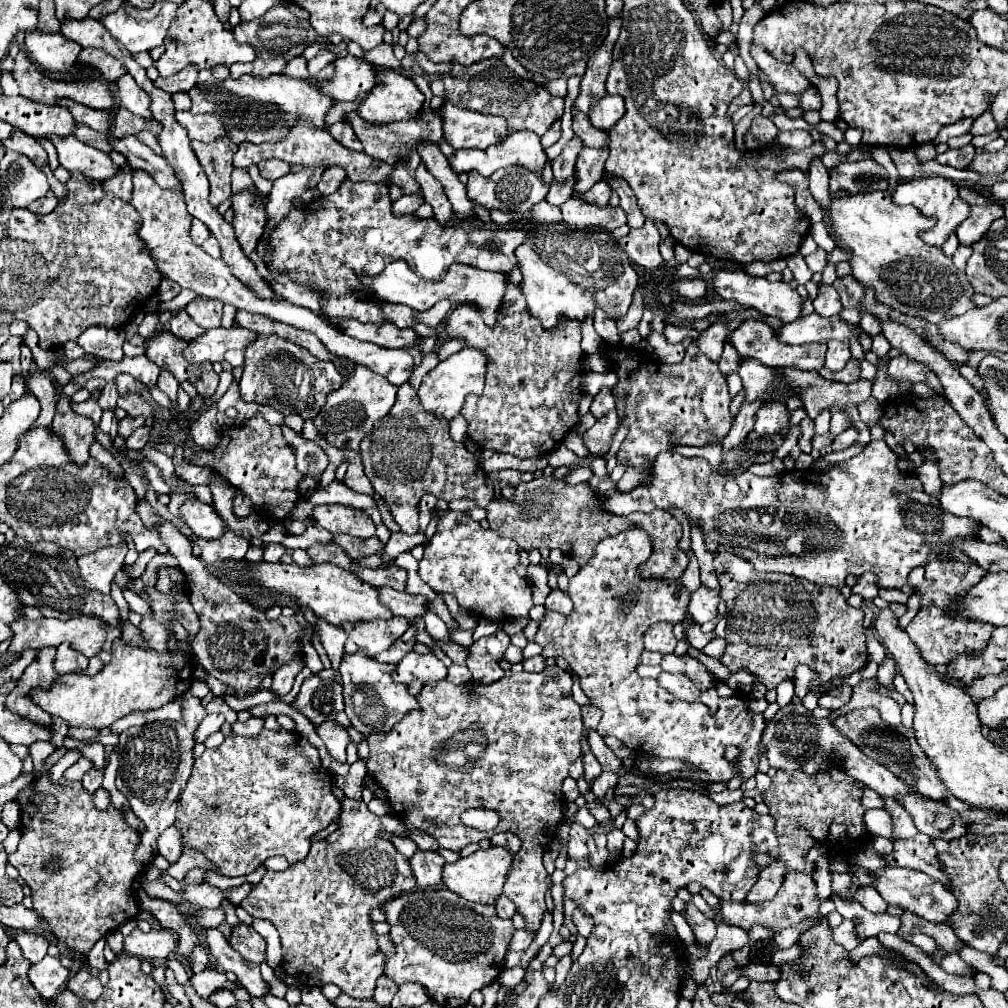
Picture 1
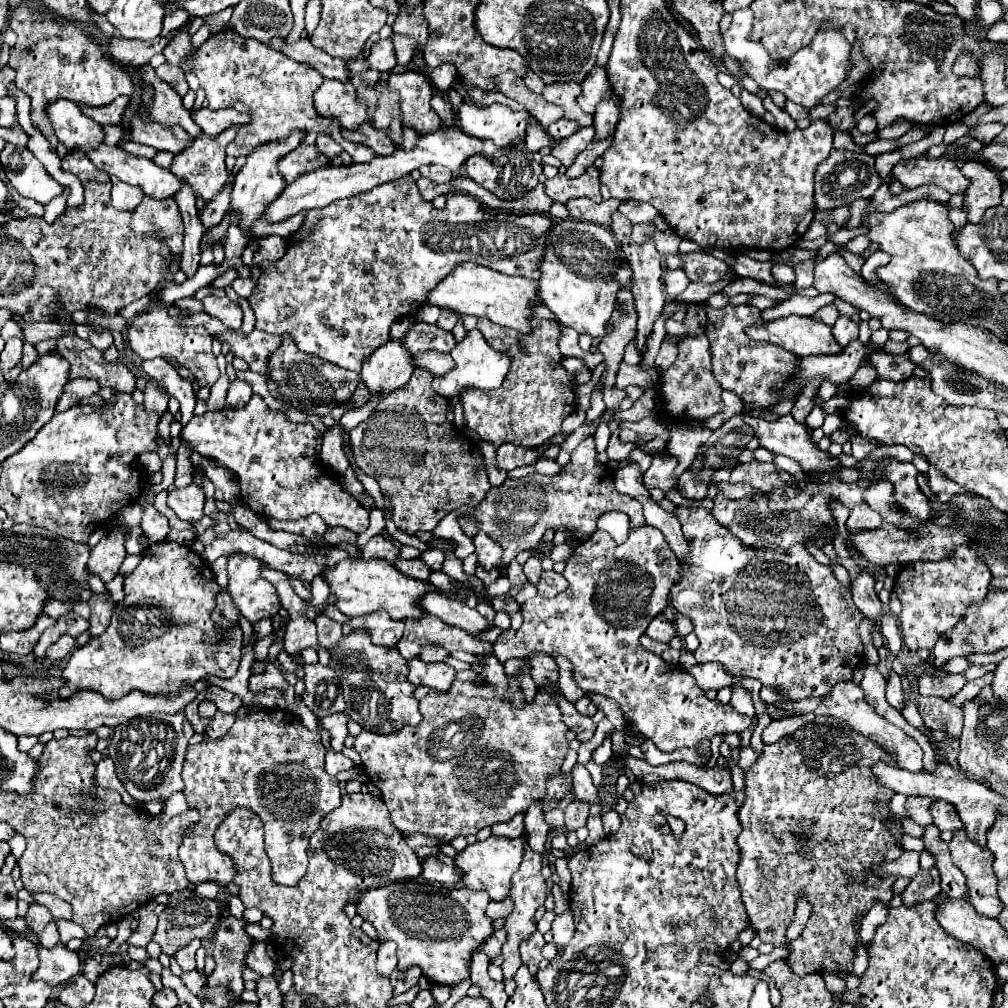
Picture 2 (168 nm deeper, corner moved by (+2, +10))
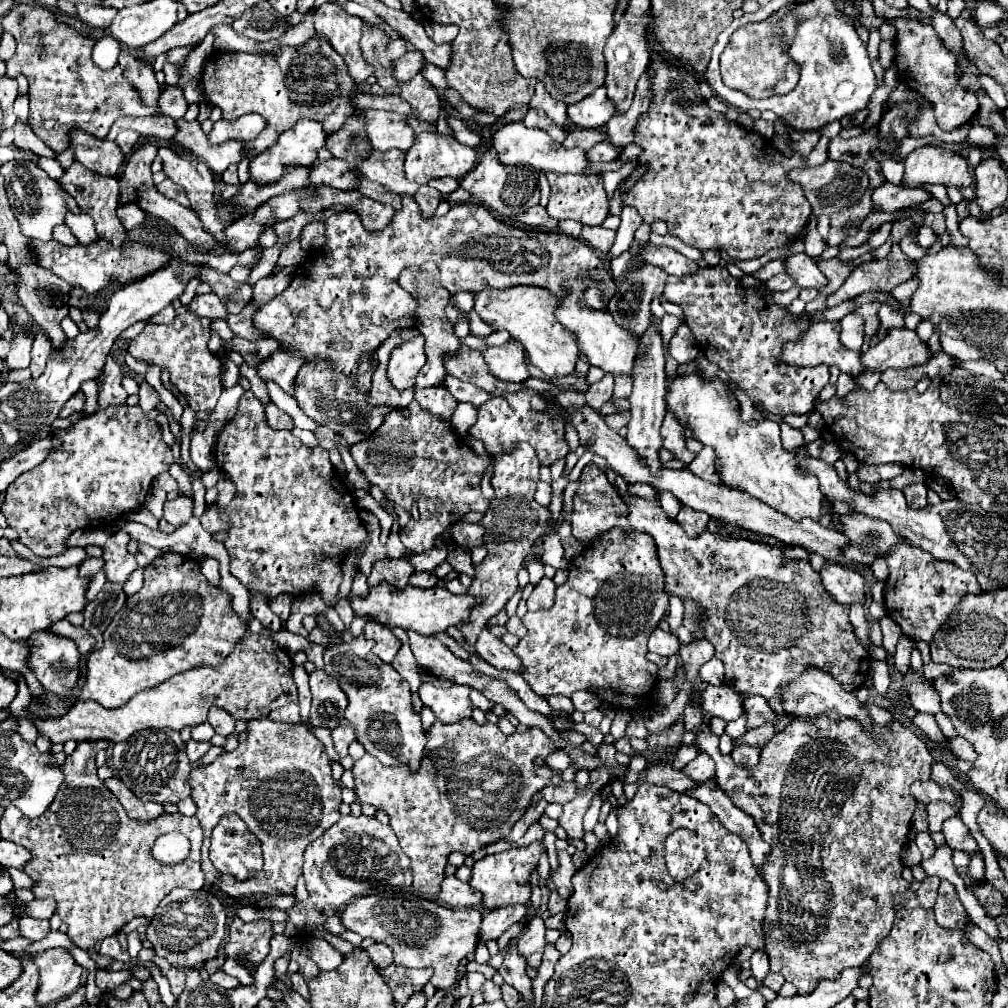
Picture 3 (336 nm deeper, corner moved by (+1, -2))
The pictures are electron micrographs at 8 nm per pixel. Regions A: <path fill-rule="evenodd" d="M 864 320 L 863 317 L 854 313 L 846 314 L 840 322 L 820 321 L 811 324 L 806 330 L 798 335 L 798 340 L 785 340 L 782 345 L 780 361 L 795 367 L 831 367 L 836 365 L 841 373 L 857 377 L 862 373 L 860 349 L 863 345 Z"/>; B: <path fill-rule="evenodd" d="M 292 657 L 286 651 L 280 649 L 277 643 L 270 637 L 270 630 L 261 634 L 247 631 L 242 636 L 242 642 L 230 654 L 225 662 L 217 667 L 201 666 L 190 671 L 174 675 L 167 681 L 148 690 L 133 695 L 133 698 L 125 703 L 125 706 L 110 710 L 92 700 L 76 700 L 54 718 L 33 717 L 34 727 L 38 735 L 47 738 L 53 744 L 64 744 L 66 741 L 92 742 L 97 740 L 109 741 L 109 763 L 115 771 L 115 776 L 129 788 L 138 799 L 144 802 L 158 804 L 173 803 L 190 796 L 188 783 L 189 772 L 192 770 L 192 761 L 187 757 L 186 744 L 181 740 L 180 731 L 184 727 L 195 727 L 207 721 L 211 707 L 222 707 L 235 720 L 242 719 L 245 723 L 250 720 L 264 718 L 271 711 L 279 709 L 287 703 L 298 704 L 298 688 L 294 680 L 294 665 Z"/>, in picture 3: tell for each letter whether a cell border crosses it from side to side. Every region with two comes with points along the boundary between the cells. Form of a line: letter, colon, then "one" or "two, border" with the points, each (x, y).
A: two, border (840, 322), (839, 342), (846, 348), (859, 352)
B: two, border (179, 731), (168, 727), (162, 729), (144, 728), (111, 745)

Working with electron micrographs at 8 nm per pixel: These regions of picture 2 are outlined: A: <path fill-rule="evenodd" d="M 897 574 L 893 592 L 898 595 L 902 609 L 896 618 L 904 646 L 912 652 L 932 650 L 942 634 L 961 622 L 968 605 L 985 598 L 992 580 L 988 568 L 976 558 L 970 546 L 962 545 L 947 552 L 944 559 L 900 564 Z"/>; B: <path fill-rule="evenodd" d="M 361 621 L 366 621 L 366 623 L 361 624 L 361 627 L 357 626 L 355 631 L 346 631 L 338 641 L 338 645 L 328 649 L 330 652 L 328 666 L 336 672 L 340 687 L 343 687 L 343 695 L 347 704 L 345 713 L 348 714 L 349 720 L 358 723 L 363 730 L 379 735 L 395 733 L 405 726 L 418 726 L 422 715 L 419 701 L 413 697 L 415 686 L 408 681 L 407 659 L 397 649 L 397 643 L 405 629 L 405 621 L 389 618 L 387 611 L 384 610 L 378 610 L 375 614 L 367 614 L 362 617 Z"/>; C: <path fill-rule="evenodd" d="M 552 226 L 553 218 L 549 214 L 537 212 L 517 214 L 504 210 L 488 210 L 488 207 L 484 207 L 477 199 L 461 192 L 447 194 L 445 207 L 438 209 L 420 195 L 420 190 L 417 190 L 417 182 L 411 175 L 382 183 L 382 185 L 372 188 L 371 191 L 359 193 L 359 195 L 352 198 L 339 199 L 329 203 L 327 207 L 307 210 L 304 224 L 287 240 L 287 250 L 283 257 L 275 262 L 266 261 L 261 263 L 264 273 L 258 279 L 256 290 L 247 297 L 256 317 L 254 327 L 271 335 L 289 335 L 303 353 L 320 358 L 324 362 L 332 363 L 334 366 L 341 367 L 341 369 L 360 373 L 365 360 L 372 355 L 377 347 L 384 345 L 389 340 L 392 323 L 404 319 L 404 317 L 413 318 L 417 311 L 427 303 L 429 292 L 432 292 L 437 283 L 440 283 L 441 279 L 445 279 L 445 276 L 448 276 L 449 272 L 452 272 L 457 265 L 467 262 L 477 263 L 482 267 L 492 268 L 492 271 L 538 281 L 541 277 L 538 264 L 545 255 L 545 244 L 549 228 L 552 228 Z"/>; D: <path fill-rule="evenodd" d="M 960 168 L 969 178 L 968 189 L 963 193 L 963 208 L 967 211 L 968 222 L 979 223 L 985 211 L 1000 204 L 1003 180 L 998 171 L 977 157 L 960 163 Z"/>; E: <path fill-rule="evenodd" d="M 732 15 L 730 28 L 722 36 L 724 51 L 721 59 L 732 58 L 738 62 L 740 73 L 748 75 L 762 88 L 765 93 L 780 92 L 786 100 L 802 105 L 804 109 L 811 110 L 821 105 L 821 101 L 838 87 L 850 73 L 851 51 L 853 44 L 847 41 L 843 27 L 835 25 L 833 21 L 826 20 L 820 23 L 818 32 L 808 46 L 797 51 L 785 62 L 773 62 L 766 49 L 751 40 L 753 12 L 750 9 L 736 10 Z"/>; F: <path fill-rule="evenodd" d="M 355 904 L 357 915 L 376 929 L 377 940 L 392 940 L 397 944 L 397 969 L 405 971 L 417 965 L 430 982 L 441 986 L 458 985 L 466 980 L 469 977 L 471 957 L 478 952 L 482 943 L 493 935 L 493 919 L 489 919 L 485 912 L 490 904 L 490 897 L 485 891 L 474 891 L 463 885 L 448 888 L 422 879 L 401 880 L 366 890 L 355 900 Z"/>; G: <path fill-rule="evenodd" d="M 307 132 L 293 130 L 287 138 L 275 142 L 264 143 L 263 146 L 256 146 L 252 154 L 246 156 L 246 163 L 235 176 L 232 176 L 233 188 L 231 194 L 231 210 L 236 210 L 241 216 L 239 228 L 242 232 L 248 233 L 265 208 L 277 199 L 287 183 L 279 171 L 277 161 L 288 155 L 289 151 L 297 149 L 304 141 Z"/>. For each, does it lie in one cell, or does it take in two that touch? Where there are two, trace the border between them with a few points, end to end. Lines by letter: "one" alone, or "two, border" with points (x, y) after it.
A: one
B: two, border (361, 626), (373, 643), (396, 647)
C: one
D: one
E: one
F: one
G: one

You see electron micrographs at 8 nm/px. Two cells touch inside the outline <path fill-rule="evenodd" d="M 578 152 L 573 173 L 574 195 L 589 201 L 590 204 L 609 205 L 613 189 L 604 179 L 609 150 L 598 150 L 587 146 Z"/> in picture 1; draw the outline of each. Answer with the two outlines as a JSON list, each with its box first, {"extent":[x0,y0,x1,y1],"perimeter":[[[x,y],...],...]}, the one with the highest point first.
[{"extent":[573,146,609,194],"perimeter":[[[587,146],[578,152],[573,173],[574,191],[578,194],[584,194],[604,178],[609,150],[598,150]]]},{"extent":[574,178,613,206],"perimeter":[[[602,178],[601,181],[598,181],[596,184],[594,184],[594,186],[592,186],[590,191],[584,194],[575,193],[574,195],[582,198],[584,201],[589,201],[590,204],[603,206],[609,205],[608,203],[610,201],[612,190],[613,189],[610,188],[610,185],[608,185],[605,179]]]}]

